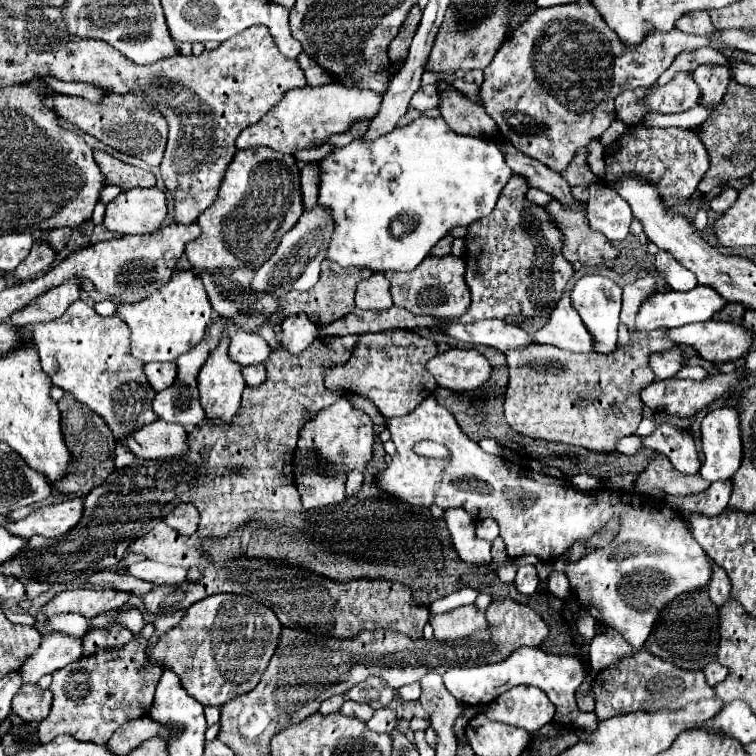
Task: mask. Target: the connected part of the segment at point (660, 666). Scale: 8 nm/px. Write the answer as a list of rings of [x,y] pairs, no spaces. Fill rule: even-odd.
[[[647,650],[637,652],[633,658],[623,660],[621,664],[615,664],[613,668],[607,668],[605,672],[595,676],[593,690],[595,690],[595,712],[599,720],[613,718],[617,714],[627,712],[653,712],[661,708],[683,708],[689,702],[715,698],[715,690],[705,682],[705,676],[701,670],[681,670],[673,666],[671,662],[665,662]]]

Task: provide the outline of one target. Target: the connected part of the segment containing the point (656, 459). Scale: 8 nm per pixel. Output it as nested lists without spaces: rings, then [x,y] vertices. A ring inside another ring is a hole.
[[[653,454],[647,466],[647,478],[637,480],[637,490],[643,496],[649,496],[653,488],[663,488],[667,494],[675,496],[687,496],[687,494],[699,494],[709,488],[709,482],[703,480],[699,474],[685,476],[669,464],[669,458],[663,454]]]

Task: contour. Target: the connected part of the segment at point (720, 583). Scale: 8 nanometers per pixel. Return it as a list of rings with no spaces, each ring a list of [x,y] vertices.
[[[713,562],[713,576],[711,576],[711,582],[709,582],[709,596],[713,600],[713,604],[717,606],[723,606],[727,600],[729,600],[729,590],[731,590],[731,584],[729,584],[729,578],[725,574],[725,570]]]

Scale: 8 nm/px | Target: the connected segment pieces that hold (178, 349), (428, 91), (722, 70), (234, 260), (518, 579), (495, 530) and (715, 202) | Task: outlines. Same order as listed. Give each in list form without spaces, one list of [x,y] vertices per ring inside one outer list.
[[[175,272],[171,282],[151,298],[139,304],[119,306],[117,316],[131,328],[131,354],[143,362],[173,362],[189,352],[205,336],[205,328],[213,318],[205,286],[201,278],[189,272]]]
[[[421,86],[413,98],[411,98],[411,108],[415,110],[429,110],[437,106],[437,88],[435,86]]]
[[[703,64],[703,66],[697,66],[697,70],[693,72],[693,80],[697,82],[697,86],[701,90],[699,104],[717,108],[717,104],[721,104],[721,100],[727,92],[727,84],[729,84],[731,76],[725,66]]]
[[[255,148],[255,150],[239,150],[233,162],[227,168],[227,174],[221,182],[217,200],[197,218],[201,228],[201,236],[187,244],[185,256],[191,264],[191,270],[201,276],[205,270],[215,272],[219,268],[251,268],[257,270],[273,252],[281,238],[295,226],[299,216],[303,214],[301,204],[301,184],[299,184],[299,168],[297,160],[291,154],[281,154],[269,148]]]
[[[523,566],[517,570],[515,576],[515,588],[525,594],[525,596],[533,596],[537,590],[537,572],[535,566]]]
[[[481,520],[477,522],[477,538],[493,542],[499,536],[499,526],[495,520]]]
[[[725,184],[723,190],[711,200],[711,210],[717,214],[723,214],[725,210],[729,210],[733,206],[733,202],[737,200],[737,188]]]

